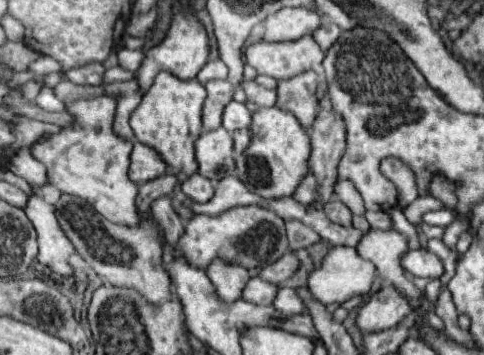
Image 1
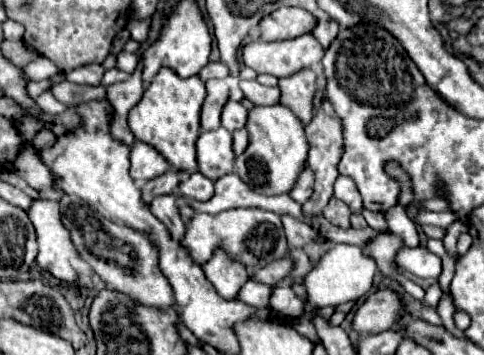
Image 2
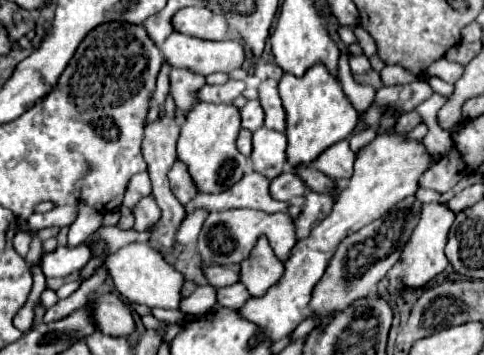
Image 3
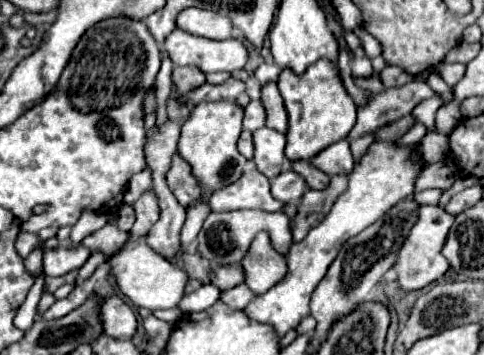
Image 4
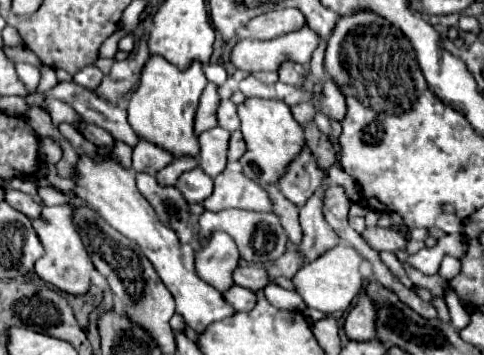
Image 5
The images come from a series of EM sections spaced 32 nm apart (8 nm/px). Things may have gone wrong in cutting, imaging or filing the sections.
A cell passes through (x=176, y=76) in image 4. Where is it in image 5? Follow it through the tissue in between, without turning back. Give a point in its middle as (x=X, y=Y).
(x=291, y=73)

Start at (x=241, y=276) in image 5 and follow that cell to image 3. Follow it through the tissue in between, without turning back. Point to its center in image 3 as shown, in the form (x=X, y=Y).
(x=219, y=277)

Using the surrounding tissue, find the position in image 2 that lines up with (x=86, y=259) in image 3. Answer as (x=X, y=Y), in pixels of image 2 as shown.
(x=397, y=259)

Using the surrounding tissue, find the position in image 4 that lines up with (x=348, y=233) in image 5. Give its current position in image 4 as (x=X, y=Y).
(x=135, y=233)

